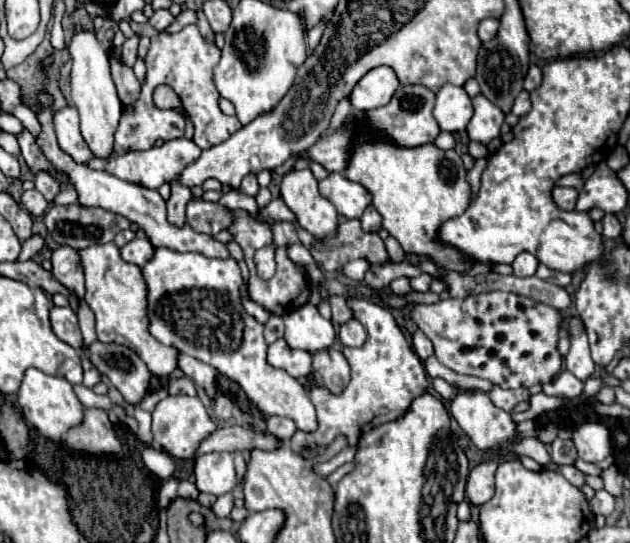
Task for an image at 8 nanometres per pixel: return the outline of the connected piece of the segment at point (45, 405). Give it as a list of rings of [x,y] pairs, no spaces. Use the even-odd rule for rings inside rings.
[[[35,367],[27,369],[25,375],[23,375],[23,381],[21,381],[21,387],[17,391],[17,399],[19,399],[19,405],[21,405],[21,411],[25,415],[25,419],[37,427],[37,431],[47,437],[47,439],[53,439],[53,441],[59,441],[61,435],[73,427],[75,423],[79,423],[79,419],[83,417],[83,405],[81,401],[77,399],[77,395],[73,393],[73,387],[67,379],[61,379],[61,377],[53,377],[53,375],[47,375]]]

